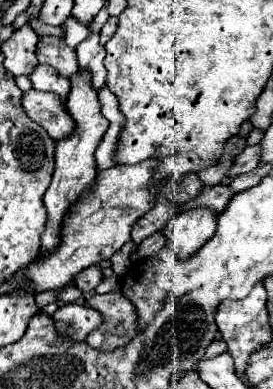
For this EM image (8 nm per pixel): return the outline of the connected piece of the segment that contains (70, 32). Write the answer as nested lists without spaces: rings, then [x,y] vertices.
[[[68,17],[64,23],[62,23],[62,29],[64,29],[64,39],[66,39],[66,43],[70,45],[70,47],[76,47],[78,43],[82,43],[86,37],[88,37],[88,27],[82,23],[78,23],[78,19],[76,17]]]

